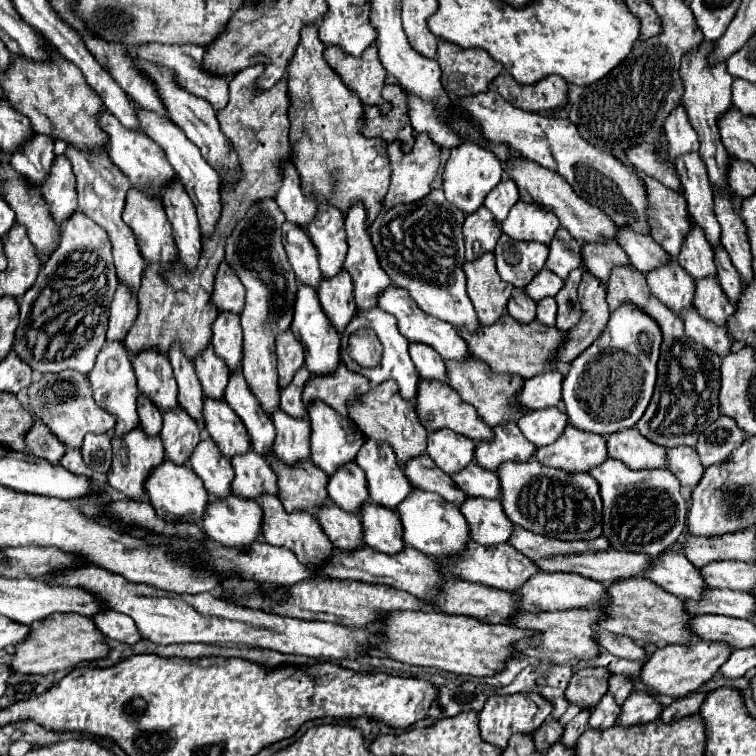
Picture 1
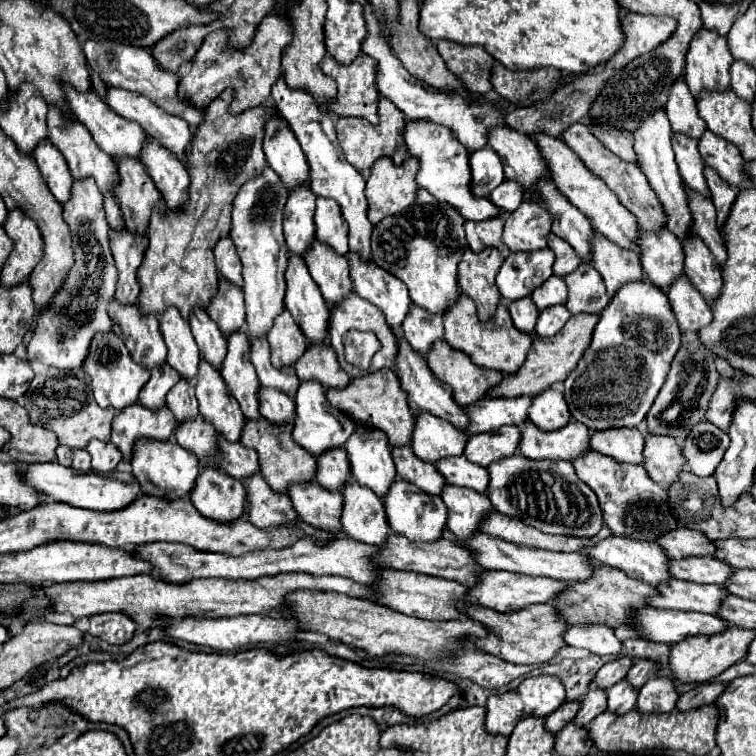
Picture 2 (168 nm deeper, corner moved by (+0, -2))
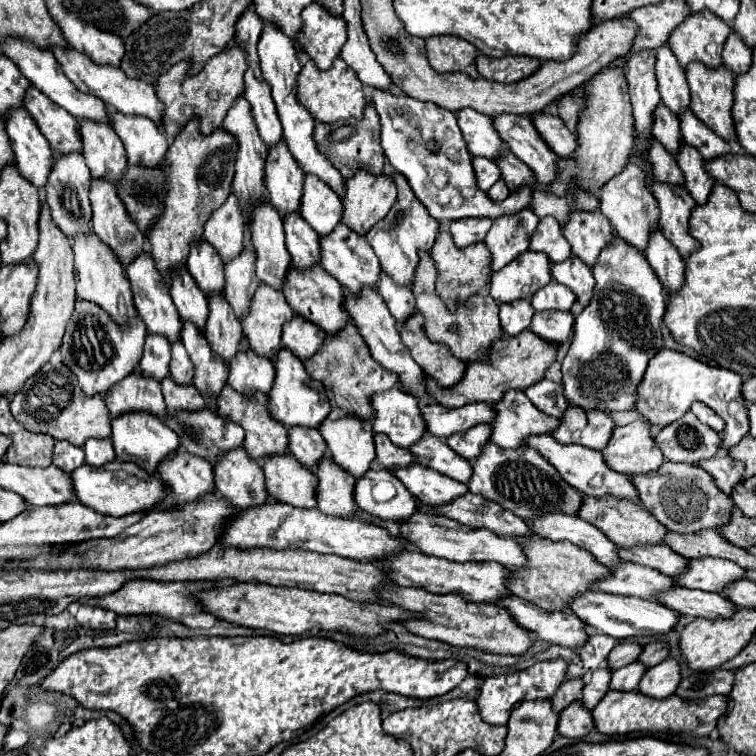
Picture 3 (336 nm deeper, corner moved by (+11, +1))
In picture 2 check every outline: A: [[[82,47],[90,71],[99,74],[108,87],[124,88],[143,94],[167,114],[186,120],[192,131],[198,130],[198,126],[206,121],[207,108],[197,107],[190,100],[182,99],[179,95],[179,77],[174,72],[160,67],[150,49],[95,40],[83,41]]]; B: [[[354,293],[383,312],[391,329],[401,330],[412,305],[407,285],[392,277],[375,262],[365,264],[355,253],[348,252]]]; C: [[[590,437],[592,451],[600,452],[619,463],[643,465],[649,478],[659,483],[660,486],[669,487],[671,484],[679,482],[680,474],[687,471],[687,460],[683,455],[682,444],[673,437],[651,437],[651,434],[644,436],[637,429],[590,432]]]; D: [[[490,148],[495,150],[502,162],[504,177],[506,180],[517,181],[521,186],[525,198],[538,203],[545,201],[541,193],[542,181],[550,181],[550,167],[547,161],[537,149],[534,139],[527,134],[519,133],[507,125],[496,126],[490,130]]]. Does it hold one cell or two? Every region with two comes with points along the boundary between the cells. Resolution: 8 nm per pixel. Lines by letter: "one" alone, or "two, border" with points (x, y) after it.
A: one
B: one
C: two, border (645, 436), (642, 450), (642, 464)
D: one

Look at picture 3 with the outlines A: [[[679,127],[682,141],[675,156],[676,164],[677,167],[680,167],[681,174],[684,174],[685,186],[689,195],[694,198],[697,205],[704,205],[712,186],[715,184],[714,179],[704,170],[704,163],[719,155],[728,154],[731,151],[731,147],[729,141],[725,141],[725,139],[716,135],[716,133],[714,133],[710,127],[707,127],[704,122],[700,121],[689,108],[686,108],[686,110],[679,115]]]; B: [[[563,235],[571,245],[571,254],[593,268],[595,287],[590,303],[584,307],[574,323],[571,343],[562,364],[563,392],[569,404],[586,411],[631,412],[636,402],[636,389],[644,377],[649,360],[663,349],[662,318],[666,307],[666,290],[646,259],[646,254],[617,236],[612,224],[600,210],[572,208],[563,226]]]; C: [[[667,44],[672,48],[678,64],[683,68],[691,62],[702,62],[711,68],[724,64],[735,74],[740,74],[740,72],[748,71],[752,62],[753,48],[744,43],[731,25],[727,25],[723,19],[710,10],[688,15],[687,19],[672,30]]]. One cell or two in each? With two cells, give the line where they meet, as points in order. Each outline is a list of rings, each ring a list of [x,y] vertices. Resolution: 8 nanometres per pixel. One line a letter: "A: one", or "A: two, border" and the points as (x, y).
A: two, border (682, 140), (693, 146), (705, 160)
B: two, border (615, 234), (599, 251), (593, 267)
C: two, border (733, 30), (723, 43), (721, 51), (723, 63)

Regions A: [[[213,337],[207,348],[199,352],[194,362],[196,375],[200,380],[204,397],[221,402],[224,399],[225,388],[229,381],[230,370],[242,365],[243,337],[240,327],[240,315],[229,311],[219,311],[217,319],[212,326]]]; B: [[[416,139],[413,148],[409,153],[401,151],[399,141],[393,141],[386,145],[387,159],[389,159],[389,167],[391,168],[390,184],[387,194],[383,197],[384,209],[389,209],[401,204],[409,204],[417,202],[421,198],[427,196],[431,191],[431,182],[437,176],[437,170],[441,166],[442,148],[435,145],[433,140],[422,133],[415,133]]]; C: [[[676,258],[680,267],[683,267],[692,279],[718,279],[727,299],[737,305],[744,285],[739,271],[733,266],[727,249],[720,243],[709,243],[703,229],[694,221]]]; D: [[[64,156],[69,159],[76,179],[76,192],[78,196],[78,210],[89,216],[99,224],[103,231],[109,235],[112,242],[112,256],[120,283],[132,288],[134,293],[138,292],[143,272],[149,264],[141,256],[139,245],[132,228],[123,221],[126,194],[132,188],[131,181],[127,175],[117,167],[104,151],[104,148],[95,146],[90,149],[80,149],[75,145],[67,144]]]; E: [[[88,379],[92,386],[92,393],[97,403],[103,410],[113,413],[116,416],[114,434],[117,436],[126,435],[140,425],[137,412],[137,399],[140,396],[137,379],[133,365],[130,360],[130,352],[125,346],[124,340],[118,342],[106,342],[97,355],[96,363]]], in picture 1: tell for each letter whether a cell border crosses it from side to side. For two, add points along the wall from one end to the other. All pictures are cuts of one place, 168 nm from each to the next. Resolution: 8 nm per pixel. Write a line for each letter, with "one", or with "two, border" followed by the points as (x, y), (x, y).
A: two, border (209, 343), (212, 345), (214, 352), (230, 369)
B: one
C: two, border (712, 245), (713, 261), (716, 268), (715, 277)
D: one
E: one

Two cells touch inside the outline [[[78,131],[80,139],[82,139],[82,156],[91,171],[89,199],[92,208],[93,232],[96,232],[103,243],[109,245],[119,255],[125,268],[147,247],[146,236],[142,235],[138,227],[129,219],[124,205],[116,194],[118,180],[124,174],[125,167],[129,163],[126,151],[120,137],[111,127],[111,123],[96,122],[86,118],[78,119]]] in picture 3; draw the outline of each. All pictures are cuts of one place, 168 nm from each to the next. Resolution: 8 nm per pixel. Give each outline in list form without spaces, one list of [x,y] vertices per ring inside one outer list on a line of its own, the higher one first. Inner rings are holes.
[[[78,119],[78,131],[82,139],[82,156],[91,177],[107,179],[117,186],[129,161],[111,123]]]
[[[91,177],[89,199],[92,208],[93,232],[96,232],[103,243],[109,245],[119,255],[119,259],[125,268],[139,253],[142,253],[143,249],[146,249],[147,243],[146,236],[142,235],[138,227],[129,219],[124,205],[116,194],[116,189],[117,186],[114,186],[114,183],[107,179]]]

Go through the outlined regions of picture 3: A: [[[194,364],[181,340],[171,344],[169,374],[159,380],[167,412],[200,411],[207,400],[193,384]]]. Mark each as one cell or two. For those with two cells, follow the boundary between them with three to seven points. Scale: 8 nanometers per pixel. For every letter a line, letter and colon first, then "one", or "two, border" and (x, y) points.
A: two, border (168, 374), (180, 383), (192, 382)

